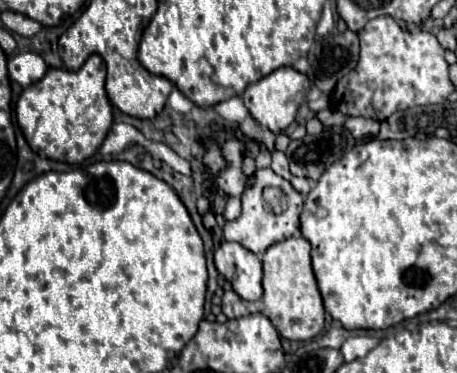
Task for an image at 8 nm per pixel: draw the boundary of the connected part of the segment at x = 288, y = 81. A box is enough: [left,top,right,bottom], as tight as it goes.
[241,67,311,133]

